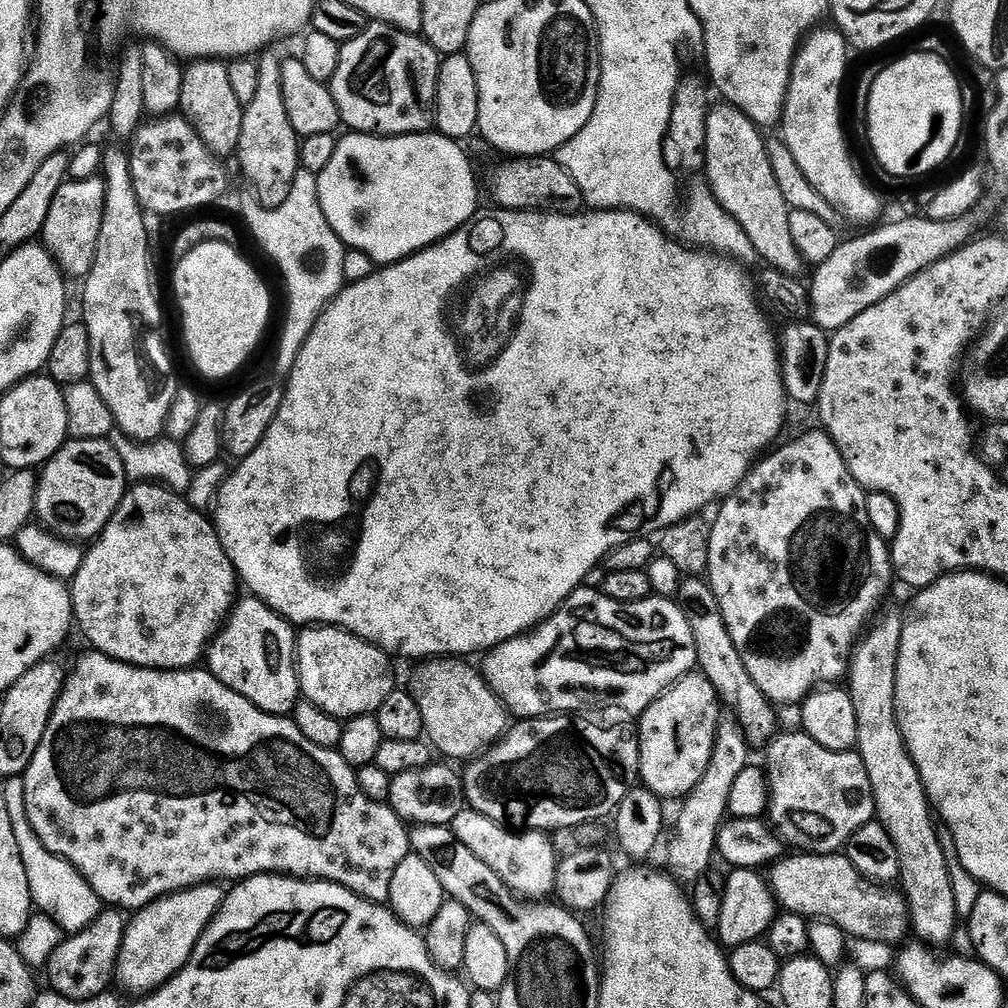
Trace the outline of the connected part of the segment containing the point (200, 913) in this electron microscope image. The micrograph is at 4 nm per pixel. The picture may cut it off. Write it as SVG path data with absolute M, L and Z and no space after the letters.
M209 882L196 888L185 888L171 896L161 896L152 904L139 909L127 921L120 942L120 953L114 967L115 979L128 992L148 994L167 984L181 968L185 968L200 935L208 928L209 921L219 911L226 899L226 892L219 883Z

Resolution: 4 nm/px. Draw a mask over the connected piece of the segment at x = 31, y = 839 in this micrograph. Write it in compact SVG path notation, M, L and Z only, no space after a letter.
M23 807L11 809L14 838L18 838L18 850L26 866L26 878L30 882L33 905L65 933L75 934L92 927L102 911L98 894L84 880L83 874L73 864L67 864L61 856L44 849L44 843L34 834Z

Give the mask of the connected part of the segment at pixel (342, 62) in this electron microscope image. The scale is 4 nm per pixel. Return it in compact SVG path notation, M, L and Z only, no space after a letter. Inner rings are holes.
M369 23L358 38L343 41L340 45L338 70L334 70L330 87L341 125L353 133L370 136L410 136L414 132L429 131L434 124L432 107L436 103L436 79L441 59L440 53L428 45L423 35L402 32L389 24Z

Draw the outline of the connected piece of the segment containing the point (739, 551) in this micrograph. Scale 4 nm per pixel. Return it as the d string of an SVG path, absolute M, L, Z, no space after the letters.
M817 430L817 432L804 432L801 436L794 437L789 444L782 444L775 450L769 451L749 471L743 482L736 487L736 491L719 505L720 513L717 514L716 520L711 521L710 558L706 573L708 587L712 589L714 598L718 602L718 610L738 650L746 674L750 676L761 694L777 705L792 704L795 700L803 701L821 686L835 685L840 679L843 681L849 675L852 653L858 643L858 637L865 631L864 623L879 610L880 603L887 598L888 591L891 590L892 584L894 585L894 569L889 545L871 524L867 516L865 489L861 488L859 482L850 474L832 437L823 430Z

